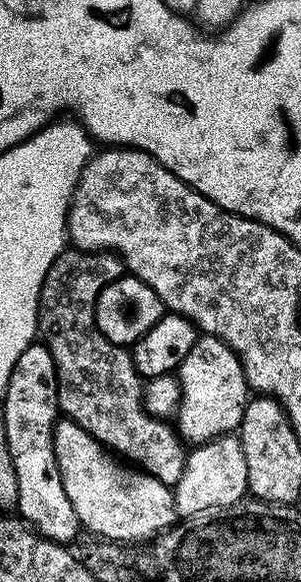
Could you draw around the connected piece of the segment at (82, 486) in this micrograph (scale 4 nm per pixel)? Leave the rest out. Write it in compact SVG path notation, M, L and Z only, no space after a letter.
M63 417L56 422L51 447L65 485L65 497L69 497L69 505L73 505L80 524L90 534L116 541L149 541L176 522L172 488L120 461L72 419Z

